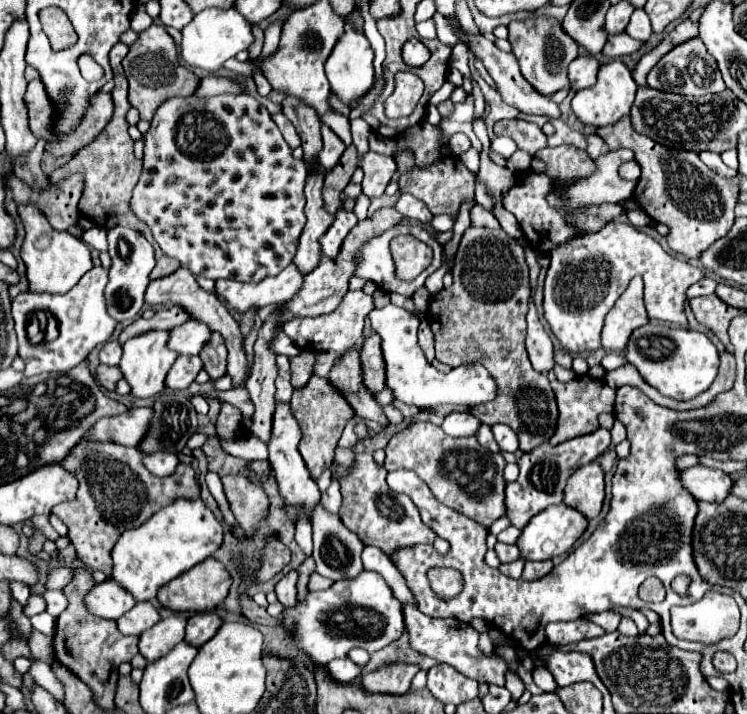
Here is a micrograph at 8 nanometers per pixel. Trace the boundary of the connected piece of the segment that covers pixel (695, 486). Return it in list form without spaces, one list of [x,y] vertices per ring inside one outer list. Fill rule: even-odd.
[[[693,466],[679,472],[681,486],[693,494],[697,500],[721,502],[729,496],[731,478],[721,470],[711,470],[705,466]]]

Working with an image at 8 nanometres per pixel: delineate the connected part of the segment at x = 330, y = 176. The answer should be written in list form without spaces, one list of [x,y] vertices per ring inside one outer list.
[[[351,144],[345,154],[341,156],[339,164],[325,174],[325,184],[323,184],[323,200],[325,200],[325,210],[335,212],[341,206],[341,192],[349,184],[355,168],[359,166],[357,158],[357,148]]]

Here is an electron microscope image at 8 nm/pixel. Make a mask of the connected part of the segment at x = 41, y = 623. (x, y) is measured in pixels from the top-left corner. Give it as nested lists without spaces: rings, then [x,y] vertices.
[[[47,612],[37,614],[37,616],[31,618],[31,624],[33,624],[35,630],[39,630],[39,632],[43,632],[43,634],[47,634],[47,636],[53,636],[53,630],[55,630],[55,618],[53,618],[51,614],[47,614]]]

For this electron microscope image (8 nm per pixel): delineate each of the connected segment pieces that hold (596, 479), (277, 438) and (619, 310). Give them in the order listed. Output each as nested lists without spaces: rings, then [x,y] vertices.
[[[589,462],[571,474],[565,486],[563,504],[579,510],[587,520],[595,518],[601,512],[601,504],[605,498],[605,482],[603,470],[597,462]]]
[[[279,404],[275,414],[273,414],[273,430],[271,430],[271,440],[269,440],[269,464],[275,470],[275,480],[279,486],[279,494],[285,502],[285,514],[291,524],[297,524],[303,516],[311,522],[311,510],[315,510],[315,502],[319,502],[321,492],[317,488],[317,482],[311,478],[311,474],[305,468],[305,462],[297,450],[297,444],[301,440],[301,430],[289,410],[289,404]]]
[[[635,276],[605,318],[605,326],[601,332],[603,348],[607,352],[621,352],[631,332],[647,324],[647,320],[649,318],[643,301],[643,280],[641,276]]]

